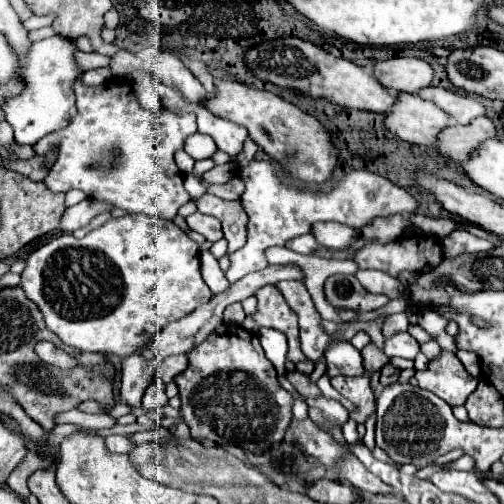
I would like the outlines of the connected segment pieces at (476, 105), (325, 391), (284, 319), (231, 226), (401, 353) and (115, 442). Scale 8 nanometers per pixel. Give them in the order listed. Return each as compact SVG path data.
M424 87L418 91L418 97L432 101L444 113L450 115L452 123L460 123L460 125L466 125L468 121L486 113L484 105L474 95L468 93L456 93L442 87Z
M326 373L319 378L316 384L323 395L341 402L349 412L354 410L353 404L332 387L330 378Z
M266 285L258 289L258 309L252 315L256 323L262 327L274 327L282 331L288 337L288 355L286 359L292 363L308 361L306 355L300 351L300 339L298 339L298 317L294 317L294 311L286 305L282 293L274 285Z
M222 201L222 207L198 207L204 215L214 215L222 223L224 239L228 241L228 253L234 253L246 243L246 211L238 201Z
M396 333L384 341L384 353L388 357L404 357L414 361L420 353L420 345L410 333Z
M110 435L110 437L106 437L106 449L110 453L126 453L126 451L130 451L130 447L134 447L134 445L126 435Z

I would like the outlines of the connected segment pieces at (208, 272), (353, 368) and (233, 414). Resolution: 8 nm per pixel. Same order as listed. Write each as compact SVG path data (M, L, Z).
M204 251L200 255L200 263L202 263L202 277L204 277L204 281L212 293L222 293L224 289L228 289L230 283L226 281L226 277L224 277L222 269L218 267L216 257L212 257L212 253Z
M344 341L338 345L328 345L326 347L326 363L328 363L328 373L330 377L334 375L350 375L350 377L360 377L364 375L364 363L362 355L358 349L352 347L352 343Z
M220 323L200 345L196 345L194 349L188 351L188 367L176 375L174 383L178 385L178 395L180 395L180 401L182 401L182 419L184 423L190 427L190 435L194 439L200 439L200 441L212 441L216 445L236 445L240 449L246 449L246 451L252 451L252 453L262 453L266 449L272 447L272 443L280 443L280 439L284 439L284 433L286 433L286 425L292 423L292 395L280 387L280 383L276 381L276 371L274 371L274 365L272 361L266 359L264 355L264 349L260 347L260 341L258 337L254 337L254 333L242 329L240 325L234 325L234 323Z

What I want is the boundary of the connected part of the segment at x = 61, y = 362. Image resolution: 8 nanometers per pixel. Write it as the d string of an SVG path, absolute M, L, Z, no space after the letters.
M38 341L36 347L34 347L34 351L36 351L36 353L40 355L40 359L46 361L48 365L54 365L54 367L60 367L60 369L74 369L74 367L78 367L78 359L76 359L76 357L64 353L62 349L54 347L54 345L48 343L48 341Z

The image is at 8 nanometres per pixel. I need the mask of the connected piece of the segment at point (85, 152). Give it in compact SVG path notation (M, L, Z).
M114 77L98 87L88 87L80 79L76 79L72 83L72 89L78 107L76 117L70 121L70 125L66 125L64 133L52 133L48 135L48 143L32 145L36 155L46 153L52 145L60 147L58 161L44 177L44 185L54 193L68 193L70 189L80 189L86 193L88 199L110 203L128 213L146 213L150 217L162 217L172 221L176 217L176 211L190 201L190 195L184 189L184 173L180 173L174 163L174 151L182 149L184 139L196 133L196 115L176 113L168 107L162 107L160 113L144 109L134 95L132 83L124 77Z

